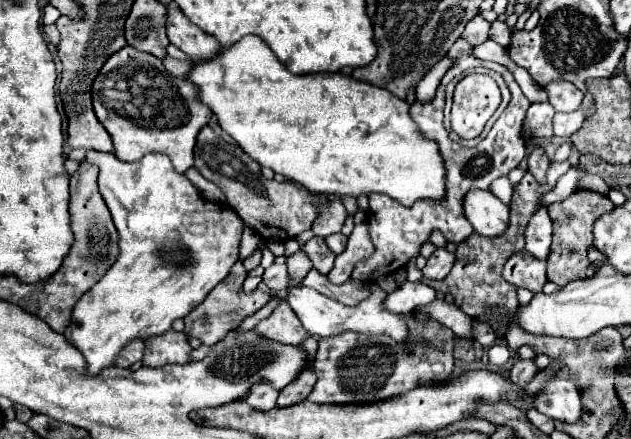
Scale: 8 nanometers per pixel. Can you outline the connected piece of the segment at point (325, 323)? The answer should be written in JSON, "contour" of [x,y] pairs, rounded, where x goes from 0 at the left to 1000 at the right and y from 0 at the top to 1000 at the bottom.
{"contour":[[[586,647],[586,674],[580,683],[574,683],[567,697],[545,697],[536,683],[526,683],[488,651],[463,651],[456,656],[456,692],[463,697],[463,706],[469,711],[469,720],[475,724],[479,743],[498,765],[498,770],[523,770],[523,765],[536,765],[539,756],[571,756],[571,761],[583,761],[583,765],[602,765],[612,761],[618,765],[628,784],[647,784],[647,779],[659,779],[659,770],[650,770],[647,743],[640,733],[640,724],[634,715],[624,715],[618,706],[609,702],[609,683],[612,683],[612,665],[599,651],[599,647]]]}

